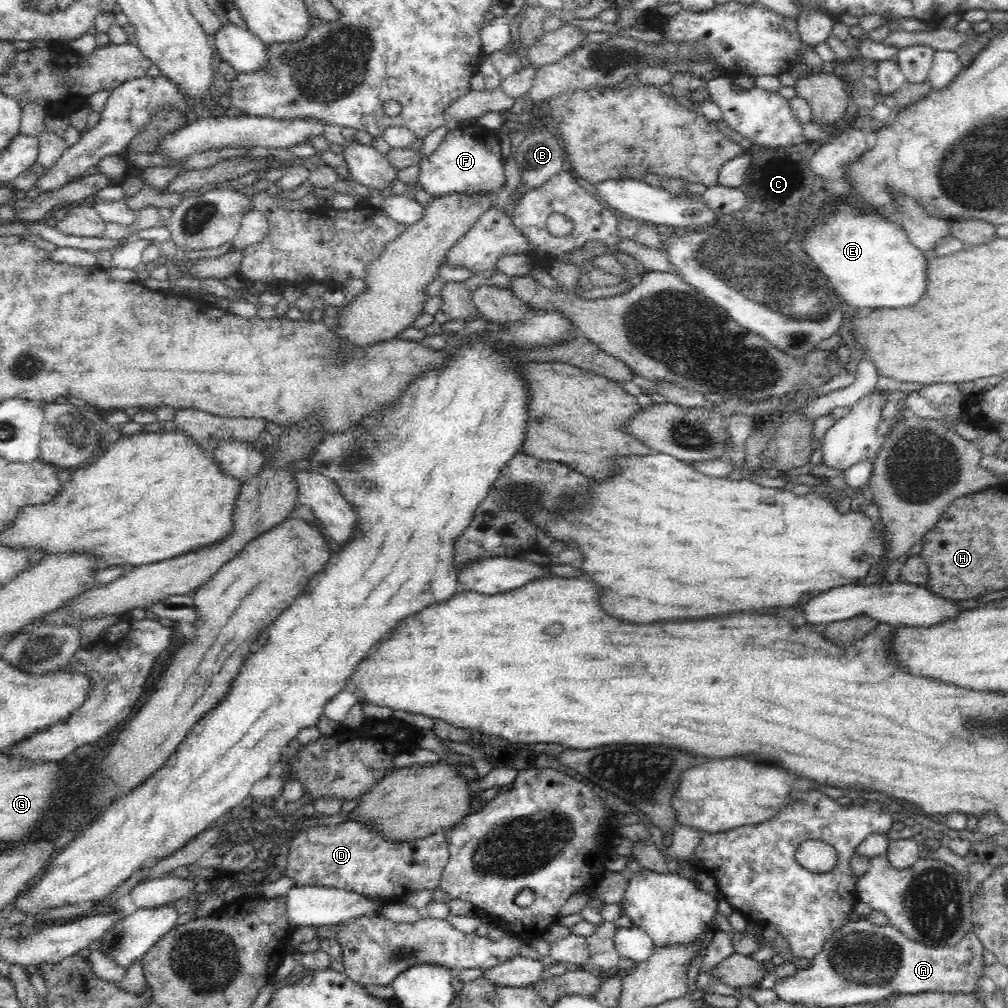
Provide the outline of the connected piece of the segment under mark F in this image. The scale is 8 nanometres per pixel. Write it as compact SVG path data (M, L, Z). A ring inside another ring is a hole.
M462 126L448 129L438 148L419 163L417 182L422 190L433 197L450 192L472 194L472 192L494 192L502 184L504 176L500 144L495 133L478 126Z

